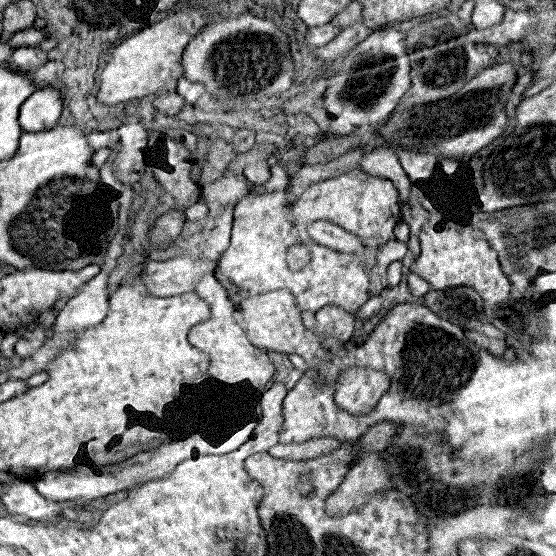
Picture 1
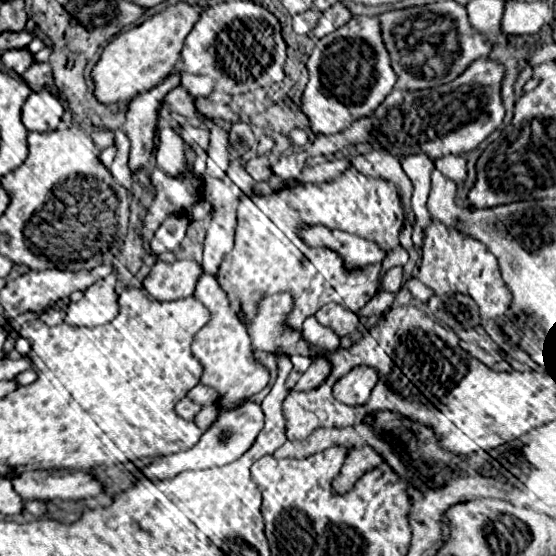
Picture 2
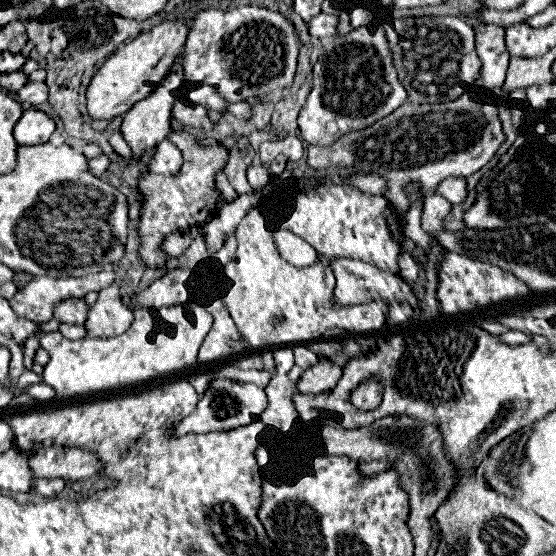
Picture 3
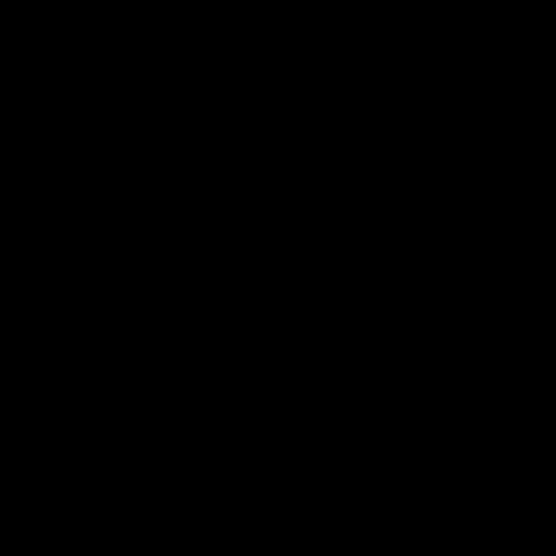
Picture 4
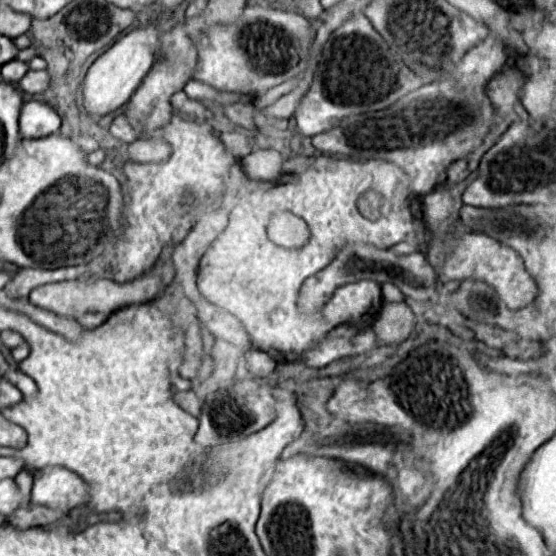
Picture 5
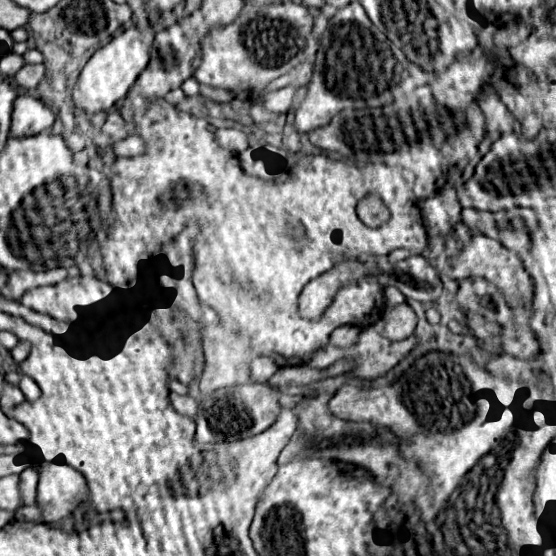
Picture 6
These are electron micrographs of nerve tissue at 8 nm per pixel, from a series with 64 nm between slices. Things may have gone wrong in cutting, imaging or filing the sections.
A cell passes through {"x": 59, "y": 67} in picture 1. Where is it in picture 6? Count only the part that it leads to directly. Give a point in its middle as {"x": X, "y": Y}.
{"x": 29, "y": 77}

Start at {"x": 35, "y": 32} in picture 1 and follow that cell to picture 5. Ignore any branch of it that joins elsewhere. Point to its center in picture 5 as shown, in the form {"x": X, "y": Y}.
{"x": 9, "y": 50}

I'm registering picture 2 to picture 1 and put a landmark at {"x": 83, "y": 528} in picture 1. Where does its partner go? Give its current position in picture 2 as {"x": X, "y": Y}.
{"x": 59, "y": 527}

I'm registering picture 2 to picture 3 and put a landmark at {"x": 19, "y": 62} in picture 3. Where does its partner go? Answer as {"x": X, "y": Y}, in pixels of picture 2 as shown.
{"x": 17, "y": 42}

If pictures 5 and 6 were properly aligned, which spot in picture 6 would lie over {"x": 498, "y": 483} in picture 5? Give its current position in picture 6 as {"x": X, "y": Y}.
{"x": 508, "y": 482}

